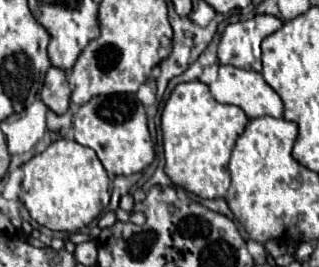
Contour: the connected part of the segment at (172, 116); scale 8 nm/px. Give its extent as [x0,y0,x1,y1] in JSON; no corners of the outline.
[161,83,249,199]

